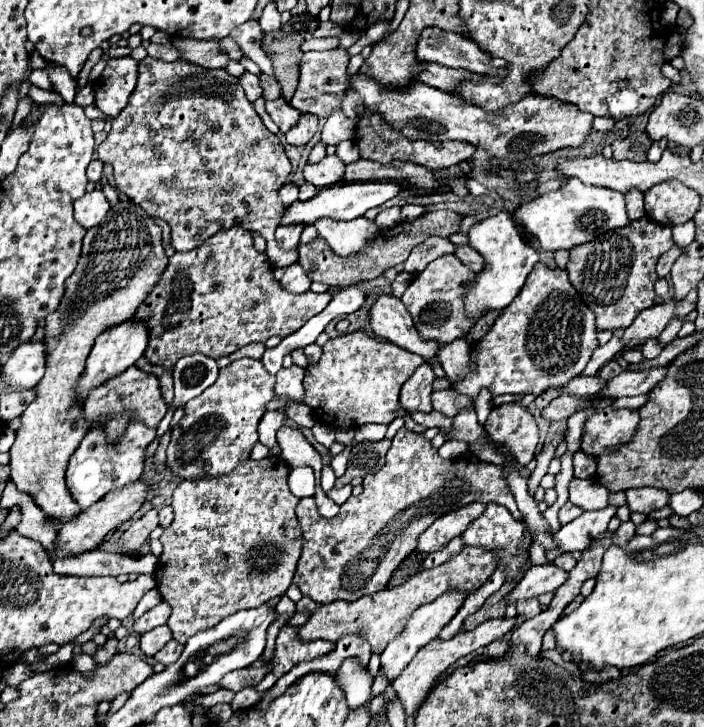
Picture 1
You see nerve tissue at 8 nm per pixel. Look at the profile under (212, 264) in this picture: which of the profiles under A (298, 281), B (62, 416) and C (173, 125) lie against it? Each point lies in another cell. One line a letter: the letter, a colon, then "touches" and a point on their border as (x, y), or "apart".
A: touches (289, 291)
B: touches (150, 290)
C: touches (217, 233)

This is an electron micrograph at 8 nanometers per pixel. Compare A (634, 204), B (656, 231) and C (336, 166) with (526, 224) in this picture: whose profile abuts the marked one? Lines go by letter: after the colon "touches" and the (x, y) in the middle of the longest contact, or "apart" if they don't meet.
A: touches (625, 209)
B: touches (598, 236)
C: apart

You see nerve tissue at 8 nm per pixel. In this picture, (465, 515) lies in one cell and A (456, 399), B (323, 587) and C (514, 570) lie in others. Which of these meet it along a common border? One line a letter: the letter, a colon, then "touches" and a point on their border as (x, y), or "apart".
A: apart
B: touches (444, 514)
C: touches (473, 519)

